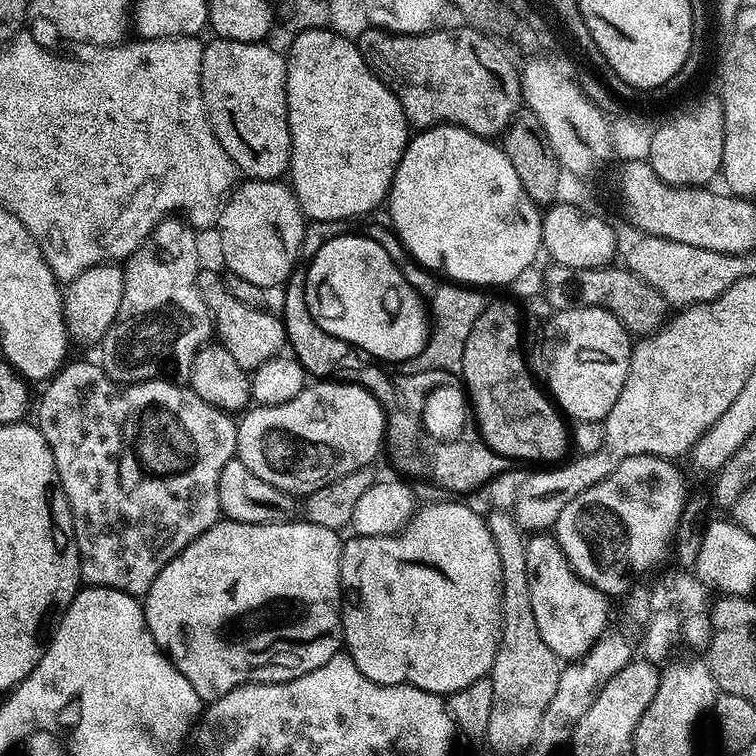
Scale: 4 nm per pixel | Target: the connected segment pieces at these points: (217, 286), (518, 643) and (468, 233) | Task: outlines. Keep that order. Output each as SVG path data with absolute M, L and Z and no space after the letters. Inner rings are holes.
M200 271L196 275L196 285L212 315L215 339L223 348L230 350L238 366L254 370L262 366L262 362L270 362L270 358L285 351L286 337L281 317L254 310L254 306L246 306L246 302L238 302L238 298L234 298L234 294L228 292L225 277L220 277L216 272Z
M511 511L487 513L490 538L498 546L500 563L500 642L492 663L490 679L494 686L494 706L490 710L490 726L486 744L496 752L520 752L536 741L542 714L558 690L561 661L542 642L538 622L534 622L534 606L530 606L530 578L526 574L526 536L513 519Z
M439 124L437 128L425 128L417 131L409 139L407 148L404 149L398 170L392 179L392 189L388 191L386 197L386 209L392 215L390 219L391 227L400 235L400 241L407 249L407 255L416 261L417 265L428 270L441 268L445 272L447 279L452 282L459 282L467 286L484 286L482 284L504 284L511 285L518 274L537 263L536 255L542 252L542 237L540 234L540 221L542 219L541 209L522 190L522 181L518 179L518 174L514 171L514 166L510 166L510 158L506 158L503 147L491 139L476 136L470 130L459 128L453 124Z

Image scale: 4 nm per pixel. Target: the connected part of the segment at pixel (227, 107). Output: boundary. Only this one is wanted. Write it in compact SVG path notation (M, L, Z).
M212 38L202 54L200 89L208 121L222 150L248 180L280 180L288 172L292 153L286 106L288 66L270 45Z

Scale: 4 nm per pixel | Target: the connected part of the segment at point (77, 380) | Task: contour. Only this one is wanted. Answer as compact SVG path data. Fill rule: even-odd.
M76 360L71 364L71 362L65 363L61 367L60 371L56 373L55 376L51 377L43 385L44 393L40 396L40 405L35 405L34 416L36 412L35 423L38 425L40 432L46 438L46 442L50 446L50 454L54 458L54 466L56 467L56 473L60 479L60 485L62 490L66 494L68 499L68 505L72 511L72 525L74 526L74 539L78 550L80 551L80 574L83 583L88 586L95 586L97 588L113 588L119 592L128 592L131 596L140 598L143 597L145 592L150 590L150 586L154 582L154 578L158 578L158 574L162 569L165 568L172 559L178 555L184 547L190 542L194 542L197 538L202 535L202 533L207 530L207 528L213 528L215 524L221 519L222 513L220 510L220 503L218 502L218 478L222 478L222 466L226 466L226 462L230 462L236 456L236 426L237 421L233 419L229 413L223 412L220 408L215 408L210 406L210 402L206 402L202 398L198 398L198 394L192 392L191 387L185 386L184 388L180 382L173 382L168 378L157 378L155 380L143 380L140 384L116 384L113 382L108 375L104 372L104 369L100 367L99 363L93 362L92 364L88 360Z

